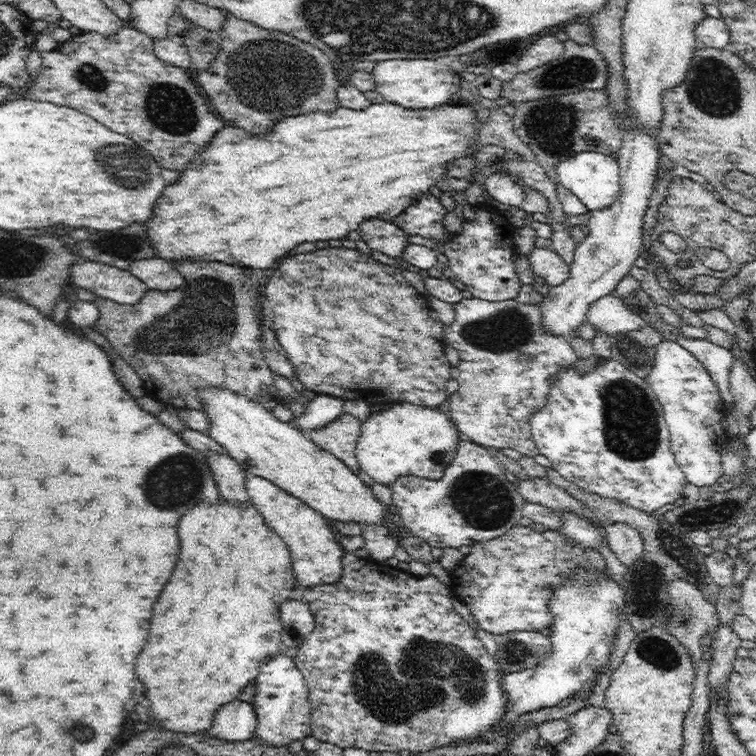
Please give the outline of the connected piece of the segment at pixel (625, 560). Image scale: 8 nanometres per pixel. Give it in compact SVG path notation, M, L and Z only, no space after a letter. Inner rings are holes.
M624 523L603 528L605 540L615 556L628 568L643 553L643 540L636 529Z

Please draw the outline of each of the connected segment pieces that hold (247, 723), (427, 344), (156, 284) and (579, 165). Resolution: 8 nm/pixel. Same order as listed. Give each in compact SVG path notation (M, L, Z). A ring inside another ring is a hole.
M238 698L224 704L216 712L214 726L205 732L211 738L225 742L240 742L252 737L255 727L255 716L252 703L244 702Z
M337 243L332 244L336 244L336 246L317 248L314 252L284 258L280 262L280 266L274 270L274 274L263 292L265 304L270 312L269 319L272 331L275 332L284 351L288 353L288 357L291 358L295 368L295 377L302 382L304 390L314 391L316 394L331 395L342 399L364 400L368 404L376 404L376 402L380 404L381 401L391 404L407 401L425 408L438 408L450 396L446 384L451 379L451 365L445 356L445 325L438 318L438 313L431 307L427 296L418 293L416 288L406 281L402 275L402 269L397 264L393 266L382 264L358 249L346 248Z
M150 256L150 260L136 260L130 265L130 272L138 277L150 291L167 294L179 289L185 281L184 275L175 268L174 262L156 260L157 256Z
M579 152L567 160L560 161L555 168L555 175L559 178L559 184L569 188L590 212L606 210L619 196L619 164L615 155Z

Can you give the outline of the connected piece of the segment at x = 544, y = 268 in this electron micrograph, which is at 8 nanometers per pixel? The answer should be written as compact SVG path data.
M535 246L527 258L533 272L544 278L549 287L562 284L569 276L569 265L552 249Z

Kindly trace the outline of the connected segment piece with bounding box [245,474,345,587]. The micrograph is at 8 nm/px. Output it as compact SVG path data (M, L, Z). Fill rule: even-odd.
M246 474L245 487L249 500L262 513L267 525L279 533L289 548L298 585L332 584L342 576L345 550L322 514L261 476Z

